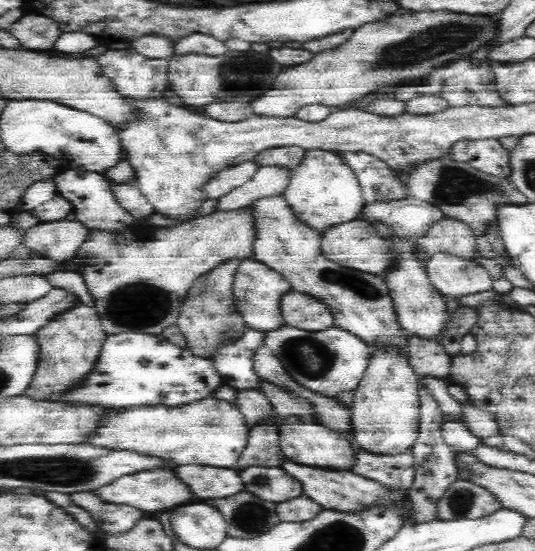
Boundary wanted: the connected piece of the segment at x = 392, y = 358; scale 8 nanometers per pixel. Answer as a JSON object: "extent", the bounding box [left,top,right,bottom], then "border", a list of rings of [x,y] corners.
{"extent":[349,350,421,457],"border":[[[376,350],[373,353],[364,377],[355,387],[356,400],[349,410],[349,425],[352,440],[358,450],[371,454],[384,455],[385,457],[398,457],[408,453],[418,443],[420,437],[421,404],[418,396],[417,375],[409,366],[408,359],[390,350]]]}

